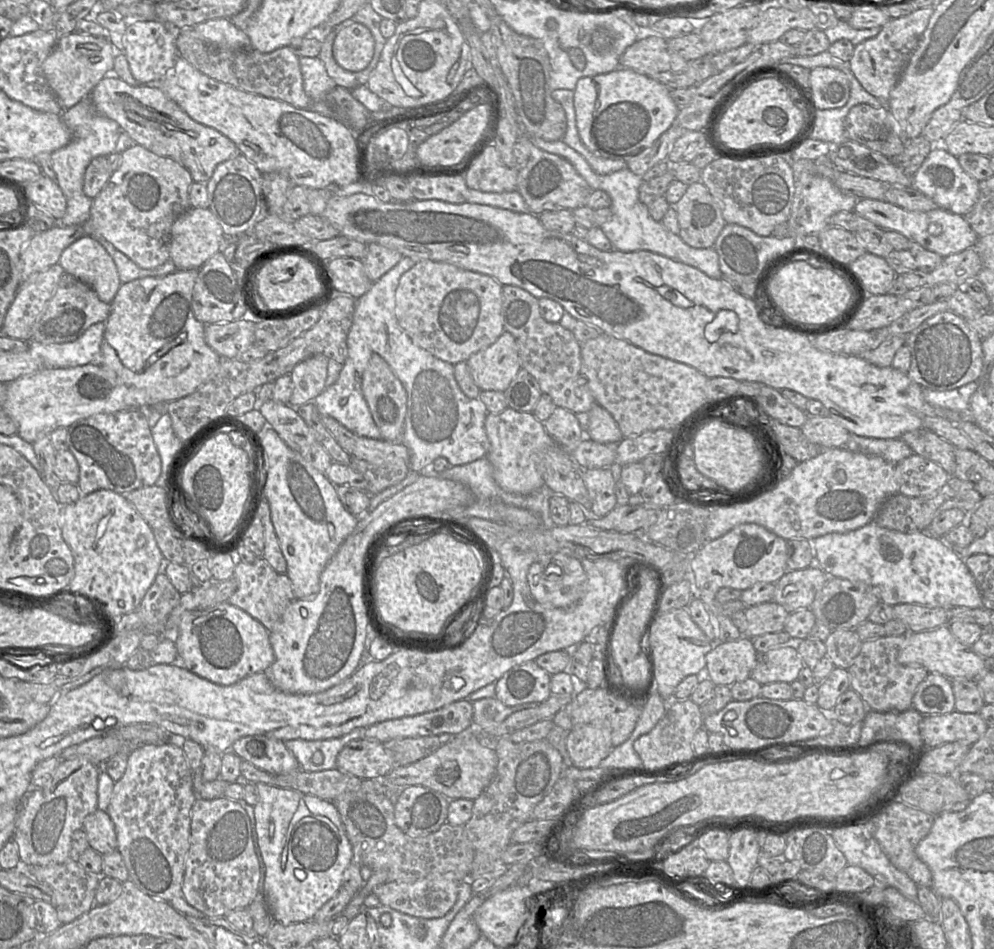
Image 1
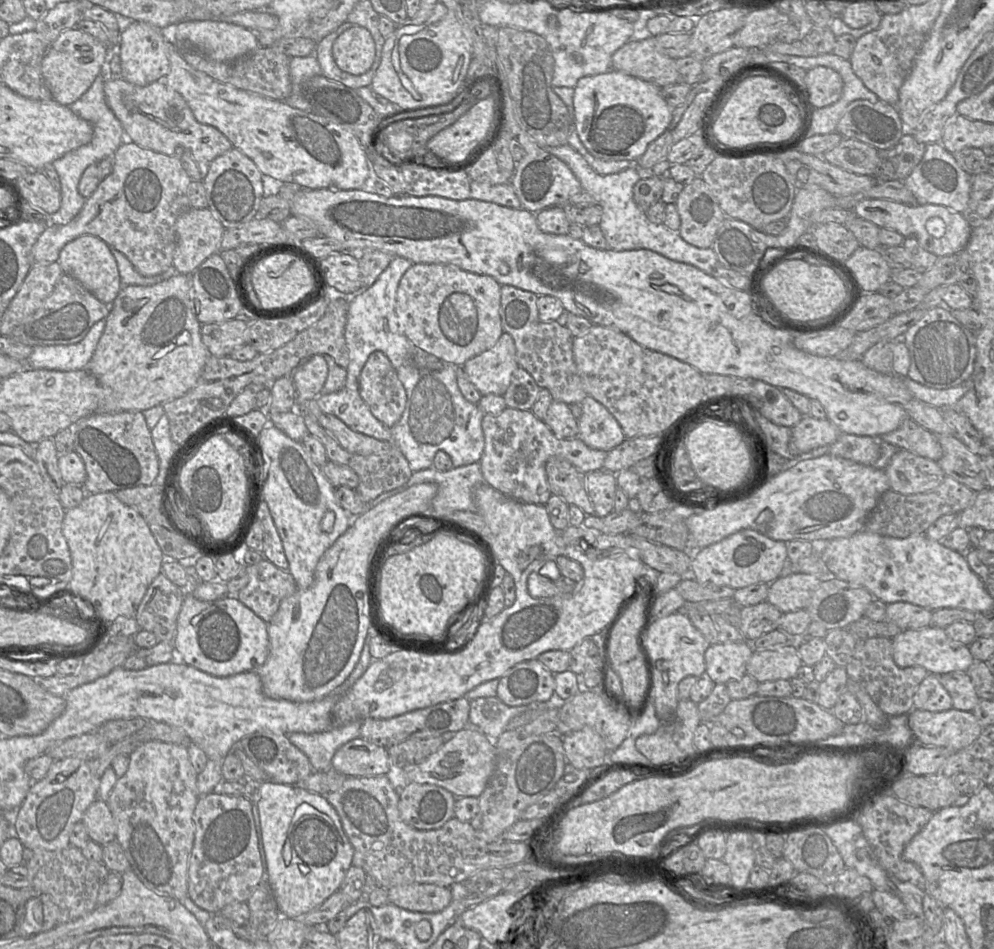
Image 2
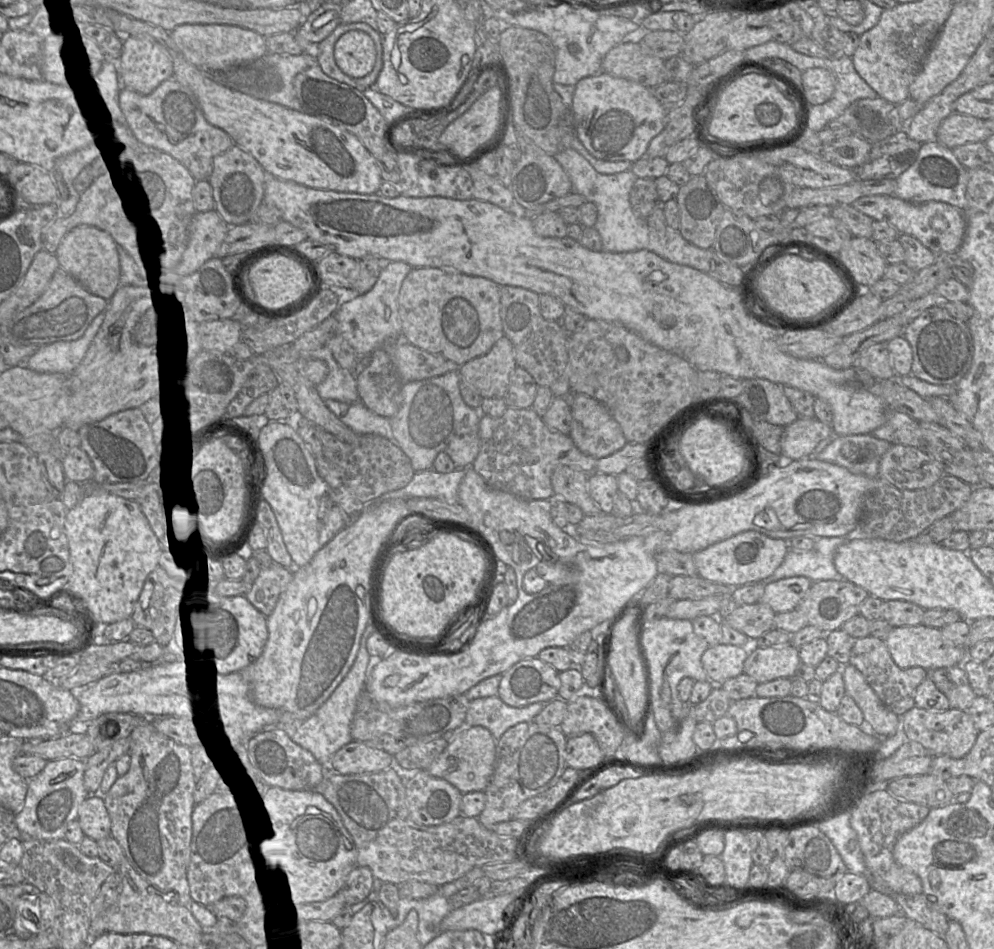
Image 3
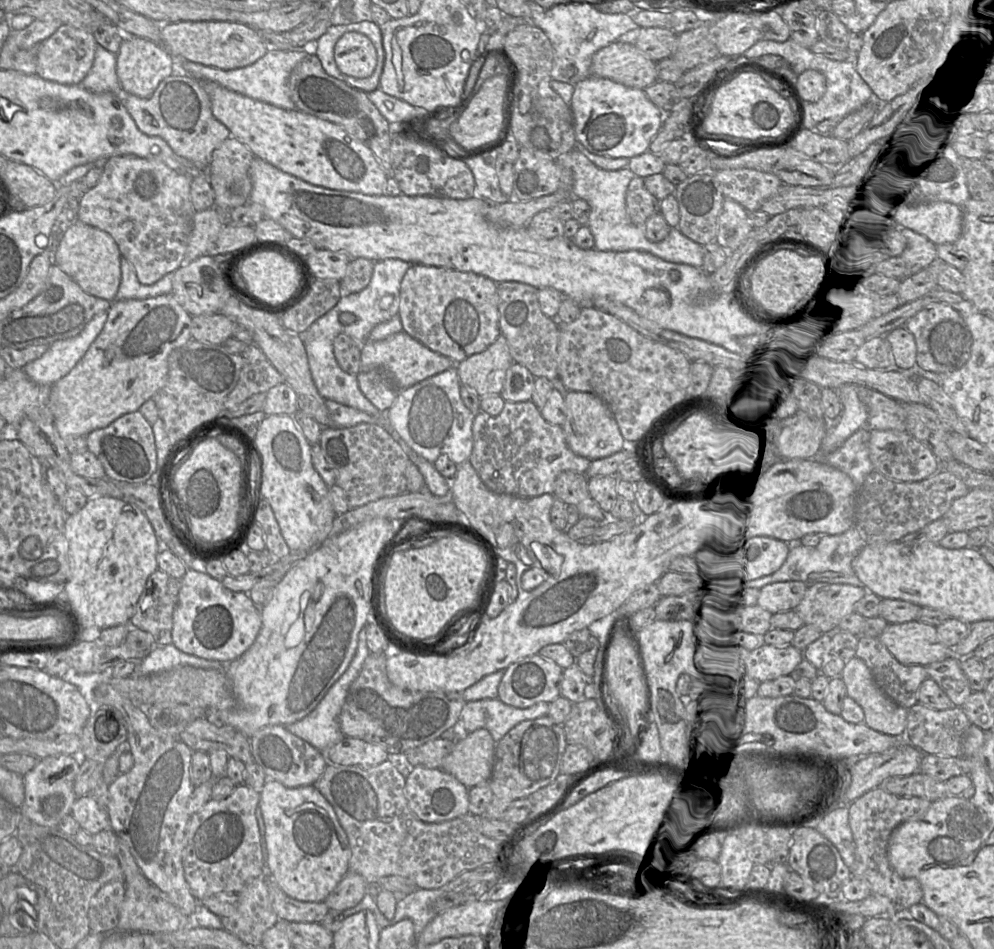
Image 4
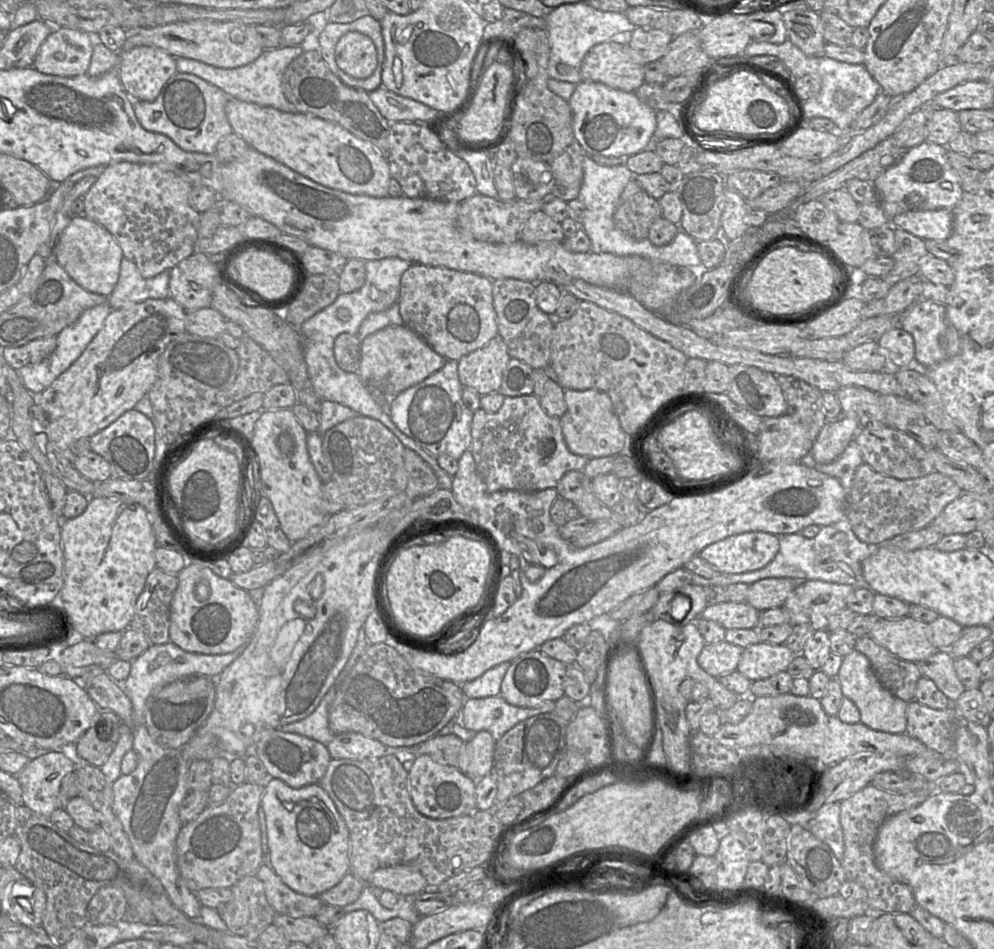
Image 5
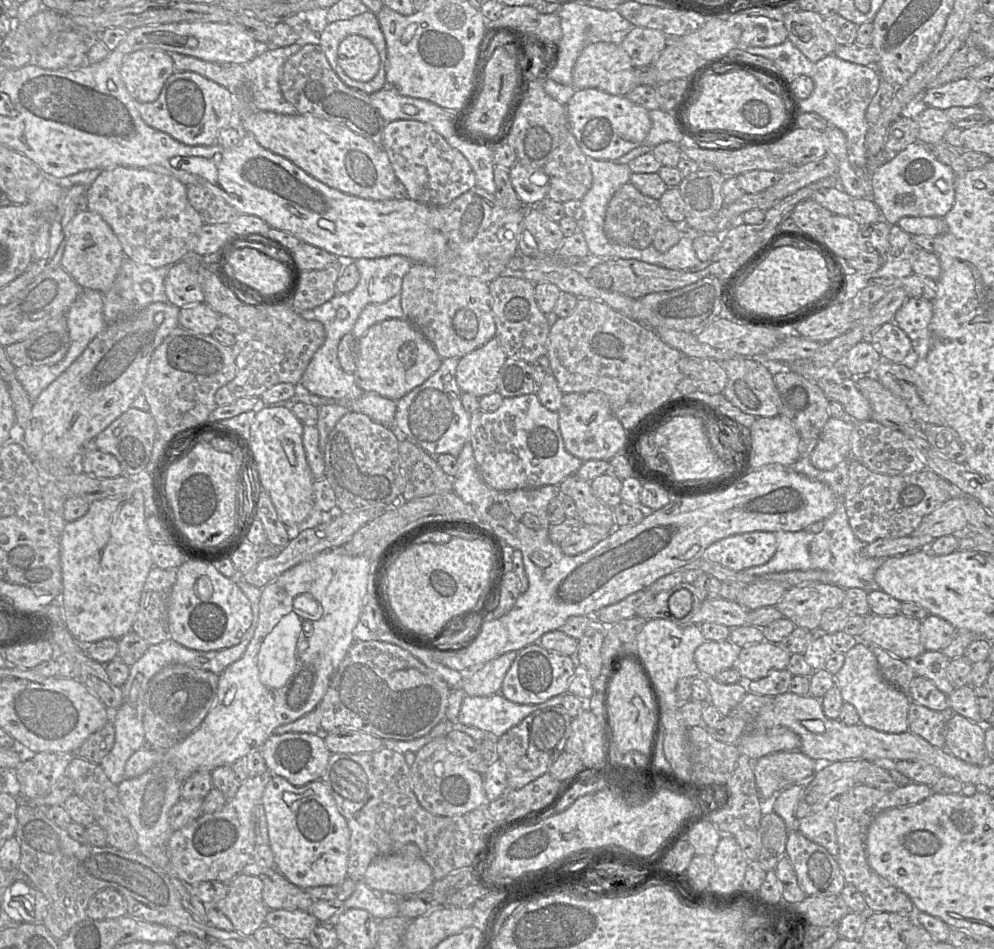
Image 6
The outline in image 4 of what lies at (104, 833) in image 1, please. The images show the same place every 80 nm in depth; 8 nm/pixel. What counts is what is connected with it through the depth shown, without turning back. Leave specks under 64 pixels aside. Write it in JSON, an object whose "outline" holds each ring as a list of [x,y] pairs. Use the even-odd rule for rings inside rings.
{"outline":[[[91,795],[77,797],[72,806],[71,815],[81,829],[90,835],[110,829],[107,809],[101,808]]]}

